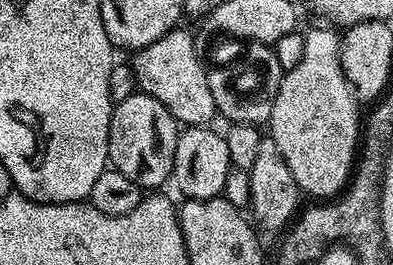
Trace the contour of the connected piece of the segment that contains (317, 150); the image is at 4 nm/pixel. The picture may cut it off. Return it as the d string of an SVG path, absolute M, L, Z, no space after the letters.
M325 24L317 25L321 26L306 32L297 63L281 75L279 92L267 123L267 134L275 140L279 152L283 152L283 160L287 160L287 168L291 168L291 176L295 176L295 184L302 195L309 197L310 194L317 198L313 200L329 200L344 191L355 169L355 159L359 154L359 103L341 67L341 39L338 31Z

